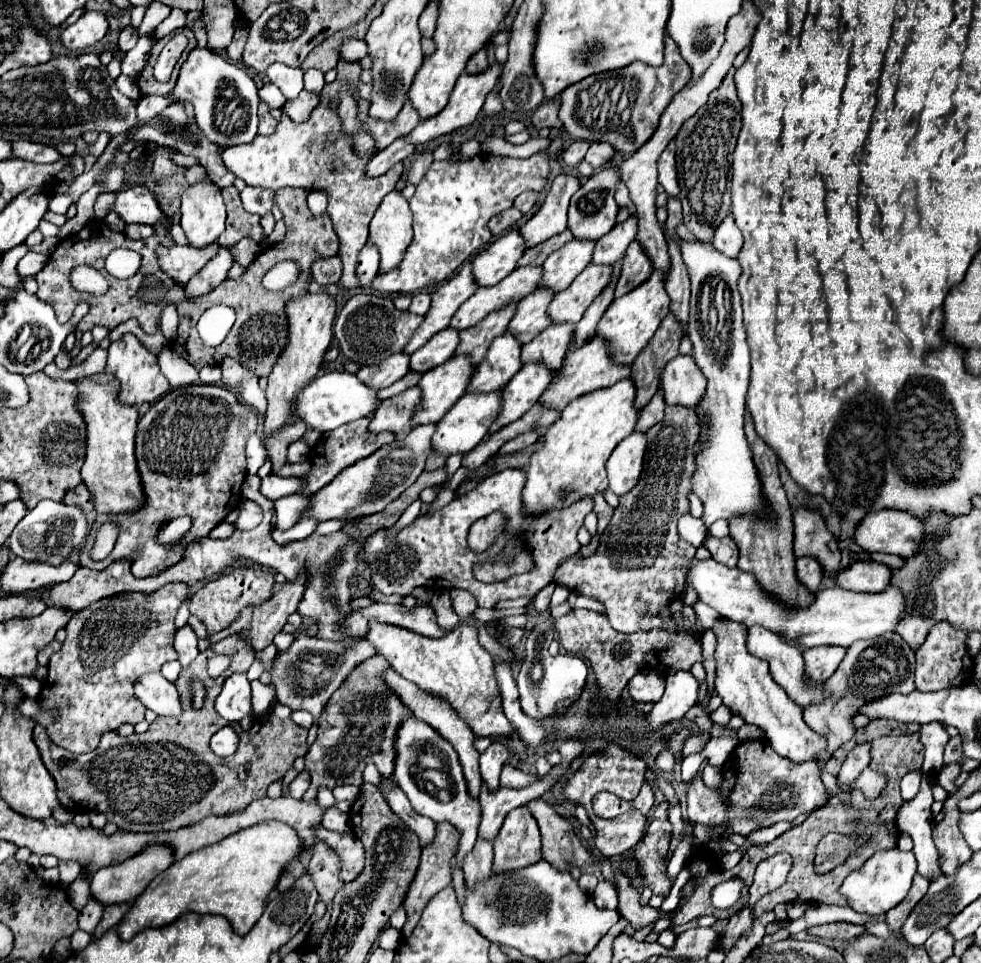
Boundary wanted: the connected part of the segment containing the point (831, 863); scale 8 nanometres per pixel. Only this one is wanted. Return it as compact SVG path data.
M837 833L826 835L816 847L815 871L817 873L831 871L833 867L841 865L855 847L857 843L845 835L837 835Z

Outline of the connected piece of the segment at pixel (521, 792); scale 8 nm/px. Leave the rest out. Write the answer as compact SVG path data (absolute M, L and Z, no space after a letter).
M555 765L551 771L543 777L539 777L535 783L521 787L521 789L497 789L489 791L487 783L481 781L481 793L479 793L479 805L481 805L481 825L479 825L479 837L481 839L495 839L505 815L511 809L517 809L525 803L529 803L535 797L545 795L555 787L555 783L569 771L569 765Z

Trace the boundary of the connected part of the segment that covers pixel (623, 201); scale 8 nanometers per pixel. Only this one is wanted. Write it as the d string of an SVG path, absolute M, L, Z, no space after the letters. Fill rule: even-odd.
M620 182L615 194L615 200L619 206L626 206L627 209L629 209L629 215L631 215L631 217L635 217L635 215L637 215L637 209L635 209L635 205L633 205L627 194L629 194L629 191L625 183Z

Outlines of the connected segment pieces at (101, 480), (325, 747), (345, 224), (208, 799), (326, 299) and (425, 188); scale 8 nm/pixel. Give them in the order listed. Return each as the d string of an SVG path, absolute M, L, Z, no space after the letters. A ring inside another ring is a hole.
M103 373L77 379L77 409L87 425L87 451L81 477L95 501L97 513L131 513L143 505L143 487L135 461L135 433L139 413L117 401L117 381Z
M373 655L371 659L365 659L361 663L361 669L355 669L347 681L331 695L317 721L317 737L305 755L305 769L311 775L311 787L303 799L317 797L319 785L335 789L339 781L363 781L363 769L369 763L375 763L383 777L393 779L393 757L397 757L393 741L397 737L401 721L413 713L405 709L397 693L389 693L389 689L385 689L381 673L385 673L389 667L391 665L385 661L385 657Z
M338 61L337 81L329 83L323 91L323 101L313 111L311 119L305 123L293 123L287 115L279 121L273 135L261 136L251 145L237 145L223 151L221 159L225 167L239 179L243 179L251 187L267 187L267 189L281 189L281 187L303 187L307 191L327 191L329 193L329 207L327 213L333 219L333 229L341 241L341 261L343 261L343 275L341 275L341 287L355 289L359 287L355 265L357 255L361 247L367 241L369 235L369 221L373 213L377 211L383 197L393 191L395 183L399 181L403 173L403 163L393 165L383 177L367 179L365 177L365 165L356 153L353 153L351 139L343 133L341 121L337 117L337 105L339 105L339 87L341 81L355 91L355 85L361 75L359 63L345 63Z
M229 635L227 639L209 645L209 649L201 651L197 655L197 659L187 665L179 677L175 679L179 697L181 697L181 707L183 713L181 717L157 717L149 729L141 735L133 733L129 737L119 737L115 731L103 733L101 735L101 743L105 741L105 745L99 749L85 753L85 755L75 755L69 753L57 745L53 745L53 741L49 741L49 735L45 733L45 727L35 725L33 729L33 739L35 745L39 747L41 759L47 767L47 771L53 775L55 783L57 783L57 799L63 807L67 807L69 811L101 811L105 813L107 821L115 823L119 829L123 831L175 831L181 827L189 827L201 819L205 819L207 815L227 815L229 811L241 811L245 809L251 801L261 799L267 795L267 787L279 779L285 777L285 773L293 767L293 761L297 757L303 757L307 753L307 731L301 729L299 725L293 725L291 719L279 719L277 715L267 715L267 723L263 719L255 721L255 725L249 731L243 731L239 725L231 725L237 735L239 735L239 747L231 757L217 757L211 747L209 747L209 739L227 725L227 721L223 717L217 715L213 703L222 690L223 683L229 675L233 673L247 673L251 663L253 663L253 649L249 649L249 645L245 645L245 641L241 637L233 637ZM217 653L229 653L231 659L231 667L217 679L211 679L207 675L207 661L209 657L217 655ZM195 675L199 679L203 679L206 689L205 703L203 709L197 711L191 707L191 697L189 697L189 689L187 689L187 679Z
M305 293L301 297L293 297L285 305L285 313L289 315L289 341L277 357L269 373L267 385L267 413L265 413L265 433L271 435L275 429L287 425L293 417L293 397L301 391L317 371L321 369L321 361L325 351L329 349L333 337L333 319L335 319L335 299L325 293Z
M553 139L549 151L531 155L529 159L513 159L513 157L491 157L491 155L479 155L467 163L449 163L449 161L433 161L417 185L415 195L409 199L411 211L413 211L413 241L397 269L391 269L389 273L381 273L371 281L371 289L377 293L415 293L427 285L441 283L449 279L465 261L469 261L473 255L477 255L491 239L491 231L487 227L489 219L497 213L513 207L513 201L523 191L543 191L551 159L555 159L561 153L561 139Z

